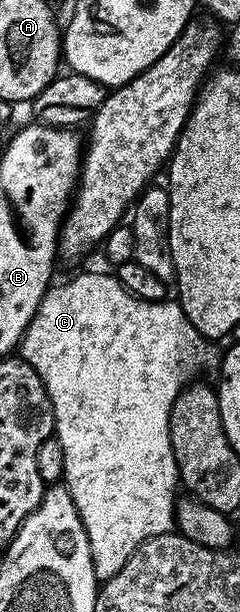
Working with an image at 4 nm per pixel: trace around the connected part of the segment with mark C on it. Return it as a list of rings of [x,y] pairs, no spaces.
[[[83,272],[80,276],[72,278],[68,284],[60,288],[52,287],[43,295],[41,306],[37,314],[29,322],[27,332],[21,341],[22,359],[28,360],[37,370],[37,374],[43,379],[45,390],[51,399],[53,414],[55,415],[54,439],[59,441],[63,451],[63,480],[67,485],[69,494],[77,506],[77,514],[81,514],[81,522],[85,526],[85,534],[89,534],[89,546],[93,554],[93,566],[95,575],[100,581],[108,580],[149,538],[160,536],[175,528],[175,487],[180,487],[179,467],[175,461],[175,451],[171,445],[171,431],[169,430],[169,414],[173,410],[173,402],[179,397],[180,392],[196,379],[198,372],[206,368],[214,369],[220,363],[221,356],[217,351],[211,349],[212,341],[201,335],[197,326],[189,322],[185,310],[174,299],[168,298],[149,302],[142,300],[130,292],[121,281],[118,275],[106,276],[103,272]]]

